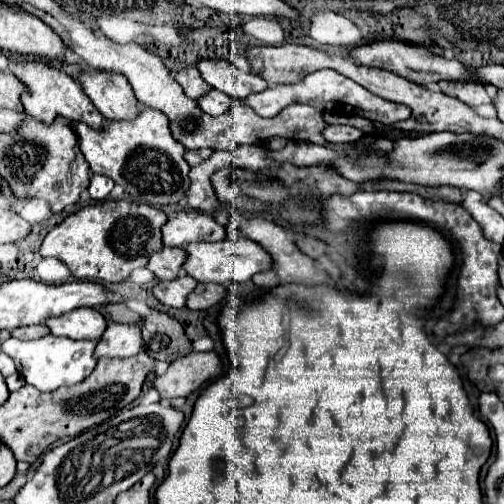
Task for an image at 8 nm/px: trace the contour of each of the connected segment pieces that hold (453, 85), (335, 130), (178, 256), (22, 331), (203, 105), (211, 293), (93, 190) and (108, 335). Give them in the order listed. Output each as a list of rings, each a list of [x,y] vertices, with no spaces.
[[[438,81],[438,87],[444,95],[456,97],[462,103],[470,105],[470,107],[478,107],[482,103],[490,103],[492,99],[488,97],[484,85],[478,83],[470,83],[470,81]]]
[[[328,125],[324,131],[324,137],[330,143],[354,143],[362,137],[362,131],[350,125]]]
[[[164,247],[160,253],[154,253],[150,257],[148,269],[156,273],[158,279],[162,281],[172,281],[180,277],[180,271],[186,263],[188,253],[184,249],[176,249],[176,247]]]
[[[30,325],[30,327],[20,327],[12,331],[12,337],[16,339],[40,339],[44,335],[50,335],[48,325]]]
[[[212,89],[212,91],[206,93],[206,97],[202,97],[202,99],[198,101],[198,105],[200,105],[200,109],[202,109],[204,113],[208,113],[208,115],[212,115],[212,117],[218,117],[218,115],[222,115],[222,113],[226,113],[226,111],[232,109],[234,99],[232,99],[230,95],[226,95],[224,91]]]
[[[198,283],[198,287],[188,295],[188,309],[206,311],[210,307],[220,305],[228,297],[228,291],[224,285],[218,283]]]
[[[92,175],[90,187],[88,187],[90,199],[92,201],[104,201],[104,199],[108,199],[112,187],[114,187],[114,181],[112,179],[106,179],[104,175]]]
[[[108,323],[106,333],[102,335],[100,343],[96,345],[94,355],[110,357],[110,359],[126,359],[144,351],[142,331],[138,325],[122,325],[122,323]]]

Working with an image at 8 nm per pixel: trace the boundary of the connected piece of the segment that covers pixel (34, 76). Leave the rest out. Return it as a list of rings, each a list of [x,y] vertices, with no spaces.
[[[10,59],[10,73],[14,73],[20,81],[24,81],[30,89],[30,93],[22,95],[22,105],[26,115],[34,117],[40,123],[54,123],[56,117],[64,117],[70,123],[86,123],[88,127],[100,131],[104,125],[104,119],[100,115],[100,111],[94,107],[94,103],[90,103],[90,97],[84,93],[82,85],[78,81],[74,81],[70,75],[66,75],[64,71],[44,63],[44,61],[26,61],[26,59]]]

